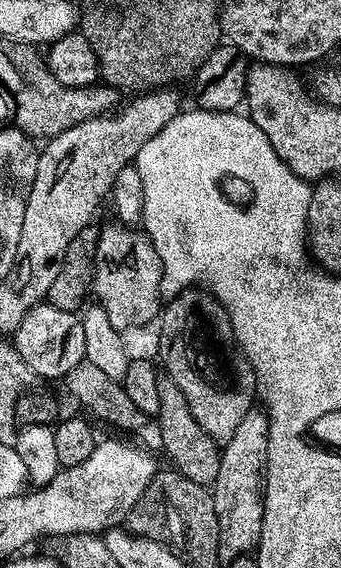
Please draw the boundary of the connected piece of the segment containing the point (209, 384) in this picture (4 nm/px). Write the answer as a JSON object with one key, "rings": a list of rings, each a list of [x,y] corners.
{"rings":[[[206,288],[182,290],[162,307],[158,326],[160,334],[158,361],[166,377],[171,378],[173,384],[181,388],[185,400],[189,400],[189,412],[193,412],[193,420],[197,420],[197,424],[201,424],[201,428],[205,428],[205,432],[215,442],[220,444],[228,442],[233,432],[237,432],[241,420],[245,420],[245,416],[256,405],[257,376],[235,340],[231,321],[227,319],[227,309],[220,306],[215,301],[215,295]]]}

